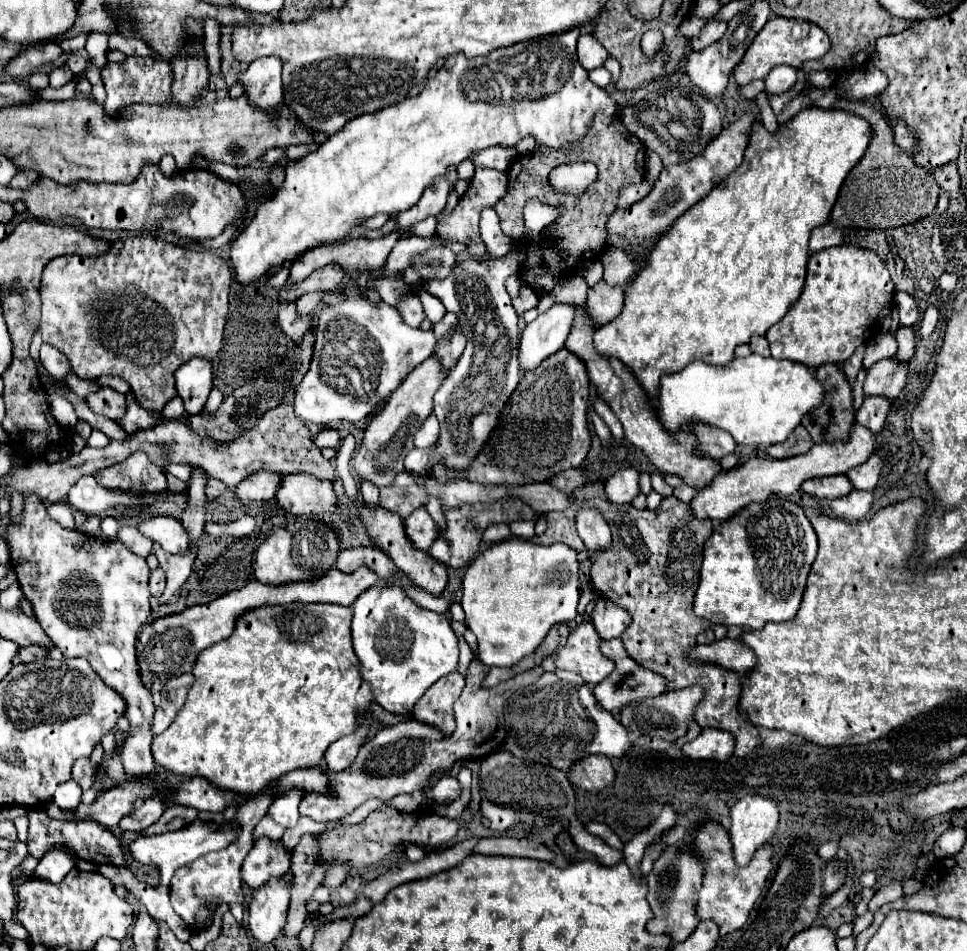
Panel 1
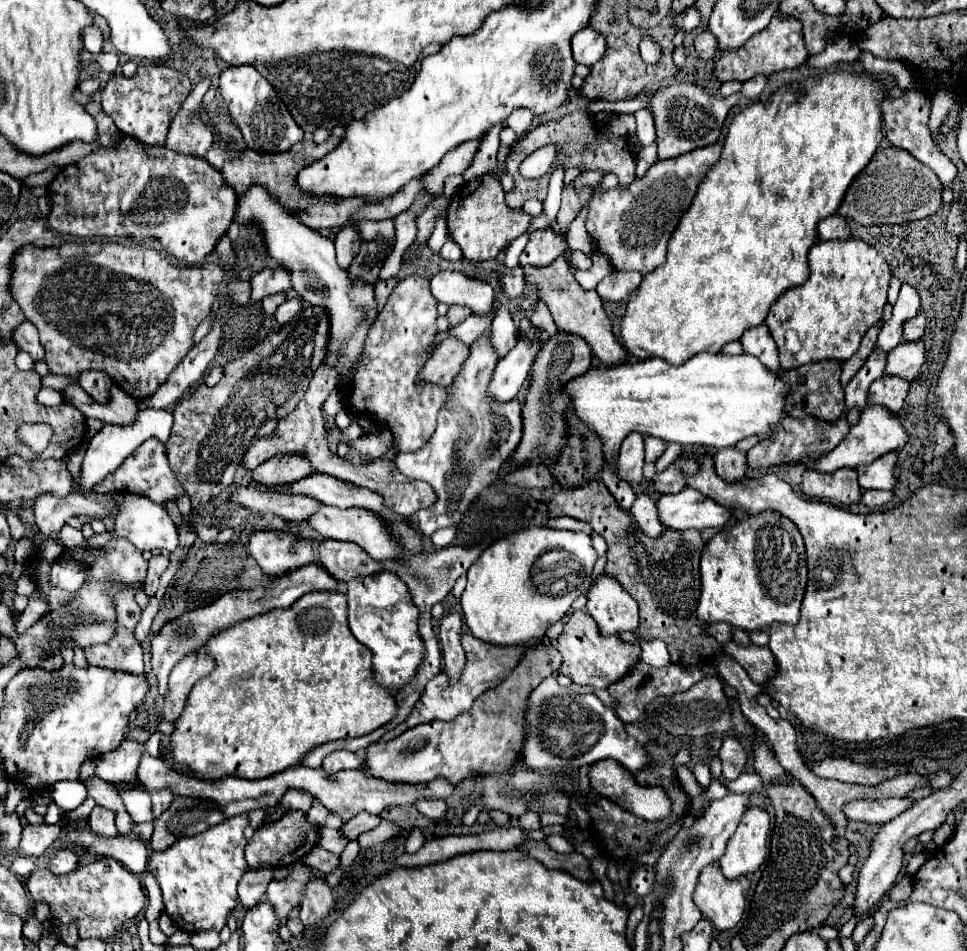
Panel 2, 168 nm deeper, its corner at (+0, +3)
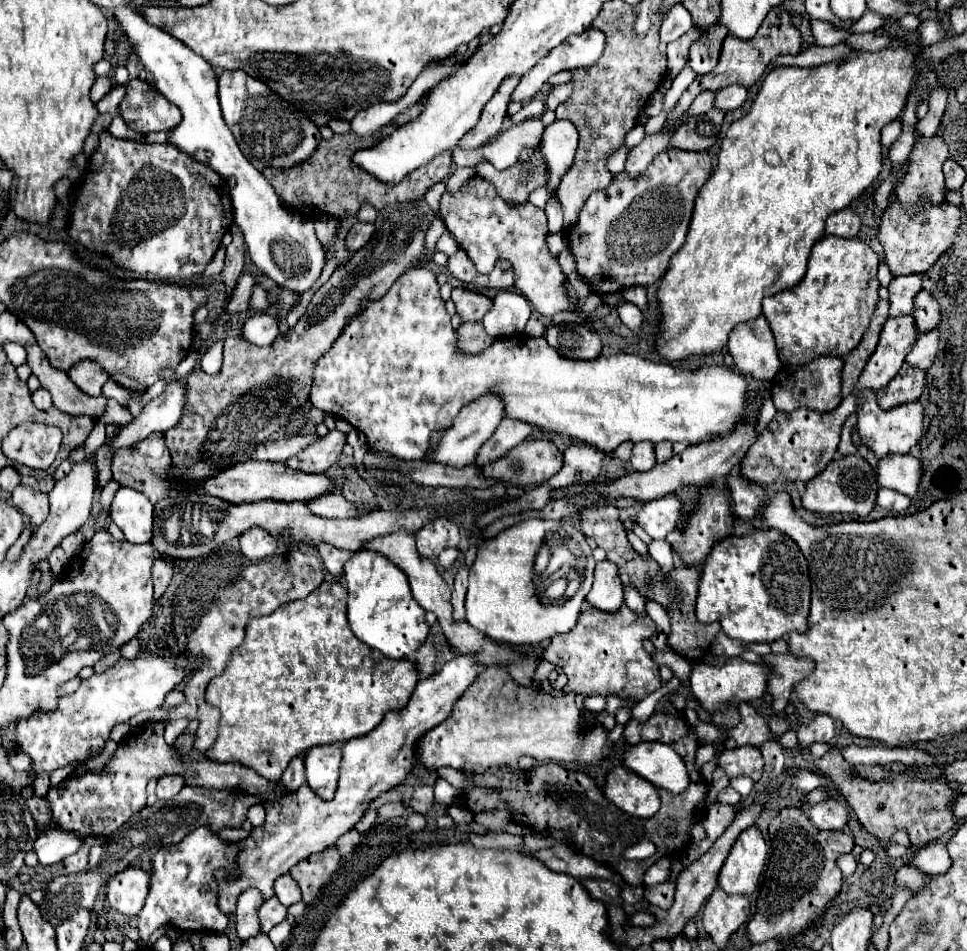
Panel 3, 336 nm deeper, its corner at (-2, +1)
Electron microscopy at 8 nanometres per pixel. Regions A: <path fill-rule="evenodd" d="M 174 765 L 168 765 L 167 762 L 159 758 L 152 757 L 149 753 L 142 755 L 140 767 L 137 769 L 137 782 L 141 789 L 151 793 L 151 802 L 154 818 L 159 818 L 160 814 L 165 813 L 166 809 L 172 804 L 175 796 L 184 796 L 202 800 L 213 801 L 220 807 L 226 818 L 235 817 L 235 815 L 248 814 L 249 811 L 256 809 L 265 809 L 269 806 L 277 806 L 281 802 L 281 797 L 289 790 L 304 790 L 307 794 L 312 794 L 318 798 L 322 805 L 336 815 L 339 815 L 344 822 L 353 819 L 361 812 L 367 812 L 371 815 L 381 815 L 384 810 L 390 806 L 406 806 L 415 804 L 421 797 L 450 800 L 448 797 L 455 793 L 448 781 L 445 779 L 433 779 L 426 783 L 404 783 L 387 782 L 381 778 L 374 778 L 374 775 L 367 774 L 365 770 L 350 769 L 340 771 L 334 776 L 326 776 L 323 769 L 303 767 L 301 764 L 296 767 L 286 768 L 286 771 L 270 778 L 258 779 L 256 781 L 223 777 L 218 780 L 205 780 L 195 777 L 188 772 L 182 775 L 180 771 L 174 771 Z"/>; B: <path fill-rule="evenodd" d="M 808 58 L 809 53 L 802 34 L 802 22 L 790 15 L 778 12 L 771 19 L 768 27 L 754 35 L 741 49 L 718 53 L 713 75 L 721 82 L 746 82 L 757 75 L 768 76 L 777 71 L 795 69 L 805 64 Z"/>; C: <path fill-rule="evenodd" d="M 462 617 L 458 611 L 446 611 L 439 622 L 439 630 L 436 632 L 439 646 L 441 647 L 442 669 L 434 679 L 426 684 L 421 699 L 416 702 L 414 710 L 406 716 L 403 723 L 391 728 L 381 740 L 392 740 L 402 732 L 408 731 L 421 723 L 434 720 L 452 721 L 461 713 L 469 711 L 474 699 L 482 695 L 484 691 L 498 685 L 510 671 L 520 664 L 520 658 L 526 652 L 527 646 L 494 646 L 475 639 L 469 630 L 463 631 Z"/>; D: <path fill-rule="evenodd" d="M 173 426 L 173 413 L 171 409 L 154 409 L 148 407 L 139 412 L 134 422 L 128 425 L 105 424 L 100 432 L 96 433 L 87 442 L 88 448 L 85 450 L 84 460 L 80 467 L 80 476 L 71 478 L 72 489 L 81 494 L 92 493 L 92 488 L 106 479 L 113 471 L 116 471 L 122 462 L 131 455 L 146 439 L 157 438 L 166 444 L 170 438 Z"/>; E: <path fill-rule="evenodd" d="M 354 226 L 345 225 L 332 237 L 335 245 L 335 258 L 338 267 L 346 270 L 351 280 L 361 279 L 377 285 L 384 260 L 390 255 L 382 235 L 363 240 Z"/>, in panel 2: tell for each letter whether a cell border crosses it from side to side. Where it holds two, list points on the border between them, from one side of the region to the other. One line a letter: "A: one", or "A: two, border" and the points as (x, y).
A: two, border (150, 792), (168, 787), (175, 795)
B: one
C: two, border (463, 631), (460, 641), (465, 663), (458, 680), (453, 683), (442, 668)
D: one
E: two, border (362, 239), (356, 254), (347, 269)

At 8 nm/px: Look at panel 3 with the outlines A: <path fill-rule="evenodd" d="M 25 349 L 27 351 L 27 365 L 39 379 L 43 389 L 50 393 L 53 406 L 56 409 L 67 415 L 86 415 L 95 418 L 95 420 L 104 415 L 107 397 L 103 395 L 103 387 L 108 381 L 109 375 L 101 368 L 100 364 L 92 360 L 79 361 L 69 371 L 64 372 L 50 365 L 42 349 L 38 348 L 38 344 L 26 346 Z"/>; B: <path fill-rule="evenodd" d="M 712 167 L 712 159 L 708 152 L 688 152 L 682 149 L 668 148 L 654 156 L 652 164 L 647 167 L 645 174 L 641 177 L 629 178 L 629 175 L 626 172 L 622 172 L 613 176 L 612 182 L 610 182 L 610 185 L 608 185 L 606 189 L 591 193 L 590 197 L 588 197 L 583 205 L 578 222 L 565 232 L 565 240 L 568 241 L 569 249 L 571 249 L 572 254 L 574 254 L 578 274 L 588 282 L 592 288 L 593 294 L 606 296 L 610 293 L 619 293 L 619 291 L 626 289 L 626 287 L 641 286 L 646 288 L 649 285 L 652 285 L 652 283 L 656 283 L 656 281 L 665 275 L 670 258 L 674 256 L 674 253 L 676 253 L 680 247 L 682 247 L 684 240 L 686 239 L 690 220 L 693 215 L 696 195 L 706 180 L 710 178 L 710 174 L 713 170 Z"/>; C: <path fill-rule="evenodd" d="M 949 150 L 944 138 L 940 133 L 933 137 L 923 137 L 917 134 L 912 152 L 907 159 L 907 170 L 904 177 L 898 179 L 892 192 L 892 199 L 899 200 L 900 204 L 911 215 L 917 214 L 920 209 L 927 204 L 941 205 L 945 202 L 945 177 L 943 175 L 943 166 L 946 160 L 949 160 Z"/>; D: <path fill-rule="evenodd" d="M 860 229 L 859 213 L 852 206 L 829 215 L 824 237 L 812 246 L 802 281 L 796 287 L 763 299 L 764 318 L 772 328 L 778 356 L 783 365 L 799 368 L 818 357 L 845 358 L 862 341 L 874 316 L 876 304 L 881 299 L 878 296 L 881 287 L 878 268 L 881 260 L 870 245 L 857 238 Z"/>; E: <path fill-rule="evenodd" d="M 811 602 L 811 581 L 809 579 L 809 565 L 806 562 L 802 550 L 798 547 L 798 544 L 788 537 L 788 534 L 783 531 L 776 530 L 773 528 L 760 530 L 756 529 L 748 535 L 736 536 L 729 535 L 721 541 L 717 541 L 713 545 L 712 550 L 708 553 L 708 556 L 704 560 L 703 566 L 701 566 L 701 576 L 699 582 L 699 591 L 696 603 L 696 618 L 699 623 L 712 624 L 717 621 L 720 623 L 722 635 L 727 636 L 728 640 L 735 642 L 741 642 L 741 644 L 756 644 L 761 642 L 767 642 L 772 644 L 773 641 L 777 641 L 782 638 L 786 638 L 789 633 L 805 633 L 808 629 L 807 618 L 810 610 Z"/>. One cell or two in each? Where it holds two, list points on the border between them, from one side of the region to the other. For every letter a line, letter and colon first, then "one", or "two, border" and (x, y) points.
A: two, border (67, 372), (66, 375), (71, 381), (86, 394), (90, 396), (102, 394)
B: one
C: one
D: two, border (825, 235), (832, 234), (856, 238)
E: one

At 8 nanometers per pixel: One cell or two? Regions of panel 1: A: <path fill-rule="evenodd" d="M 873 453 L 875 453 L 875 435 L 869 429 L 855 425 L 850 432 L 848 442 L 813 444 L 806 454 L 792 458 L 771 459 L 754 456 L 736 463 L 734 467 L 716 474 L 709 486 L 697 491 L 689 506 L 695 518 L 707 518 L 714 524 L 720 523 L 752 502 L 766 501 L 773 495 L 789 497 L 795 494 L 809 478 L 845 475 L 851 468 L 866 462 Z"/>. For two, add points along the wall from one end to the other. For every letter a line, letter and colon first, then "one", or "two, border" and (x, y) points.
A: one

